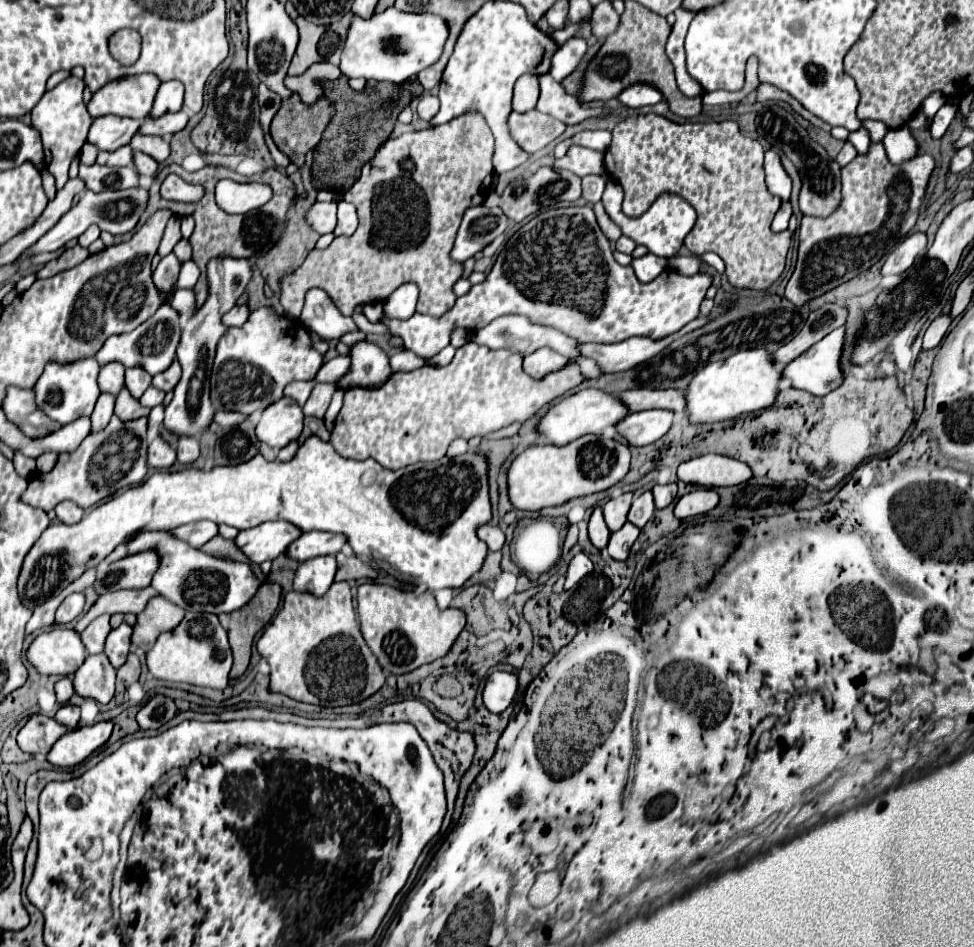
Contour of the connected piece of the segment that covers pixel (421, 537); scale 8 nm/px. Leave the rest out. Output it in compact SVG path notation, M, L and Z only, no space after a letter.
M310 436L300 448L298 448L298 454L290 460L290 462L266 462L262 454L256 454L254 458L250 458L248 462L242 462L242 464L234 464L234 466L214 466L210 472L206 470L198 470L198 468L184 468L184 470L178 470L178 472L154 472L144 484L140 486L132 486L130 490L126 490L124 494L120 496L114 496L110 500L102 500L98 504L85 510L84 516L78 524L62 524L62 522L56 522L56 524L50 524L42 536L36 540L36 544L30 548L30 552L26 554L24 558L24 564L22 564L22 572L20 572L20 578L18 578L18 594L20 594L20 600L26 608L34 610L36 606L40 606L42 602L46 602L48 598L52 598L60 586L66 586L70 582L74 582L82 572L98 566L118 544L130 540L132 536L136 536L138 532L142 530L172 530L176 526L182 526L182 524L190 524L190 522L198 522L198 520L212 520L216 524L228 524L228 526L236 526L240 530L246 530L246 528L252 528L252 526L258 526L266 520L288 520L292 524L296 524L302 532L308 532L308 530L328 530L328 532L340 532L340 534L346 534L348 536L348 544L352 546L354 554L362 554L362 556L368 556L372 558L380 568L384 568L388 574L396 576L400 582L406 582L406 578L416 578L420 582L424 582L428 586L428 590L440 590L440 588L462 588L464 582L476 574L486 558L486 544L478 538L476 530L482 526L482 524L488 524L492 520L492 506L490 506L490 494L488 494L488 458L486 454L482 452L466 452L462 456L456 456L452 458L452 466L450 466L450 458L444 456L442 460L436 460L436 462L416 462L416 464L410 464L410 466L404 466L400 470L386 470L382 468L376 460L350 460L350 458L342 458L340 454L336 454L336 450L328 444L328 442L322 442L318 436Z

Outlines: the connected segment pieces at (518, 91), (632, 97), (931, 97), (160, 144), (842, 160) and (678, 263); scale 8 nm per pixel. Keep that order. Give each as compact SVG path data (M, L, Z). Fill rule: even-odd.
M524 74L514 85L512 109L516 112L526 112L536 106L536 76Z
M638 82L638 84L632 84L632 88L624 88L616 96L616 100L628 108L642 108L642 106L650 106L650 104L660 102L662 92L650 84L646 86L644 82Z
M932 92L932 94L928 94L928 96L922 100L920 110L922 110L928 118L932 118L932 116L936 114L936 110L940 110L940 106L944 104L944 100L946 100L946 96L942 96L940 92Z
M136 134L130 140L132 150L140 150L148 156L152 156L158 162L164 162L170 156L170 144L166 140L162 140L160 136L144 136L144 134Z
M844 142L844 148L842 148L842 150L840 150L840 154L836 156L836 162L838 162L840 166L844 166L844 164L848 164L856 154L858 154L858 152L856 152L856 148L854 148L850 142Z
M670 256L668 258L668 264L674 268L674 270L680 270L682 274L696 274L696 258L690 258L690 256Z

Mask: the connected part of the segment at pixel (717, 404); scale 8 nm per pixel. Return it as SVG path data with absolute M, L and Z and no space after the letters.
M750 348L736 352L722 362L706 364L686 388L686 414L692 424L706 424L718 420L730 420L740 414L768 408L776 402L778 384L782 380L784 366L772 360L766 348Z

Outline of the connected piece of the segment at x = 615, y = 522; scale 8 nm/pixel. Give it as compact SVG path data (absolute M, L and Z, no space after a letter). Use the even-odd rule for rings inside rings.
M626 492L618 498L612 498L604 504L604 520L612 532L626 524L626 514L628 514L630 504L632 504L632 492Z

